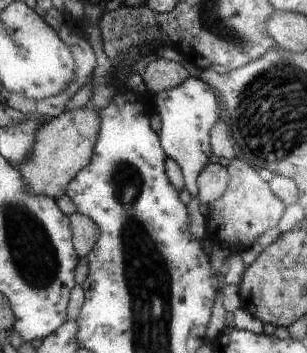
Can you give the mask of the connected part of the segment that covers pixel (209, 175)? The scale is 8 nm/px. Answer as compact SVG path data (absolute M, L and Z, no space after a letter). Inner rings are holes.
M225 162L218 164L208 164L200 178L199 184L199 197L203 204L208 205L216 200L220 200L226 192L228 192L228 184L230 184L230 172L226 170Z

